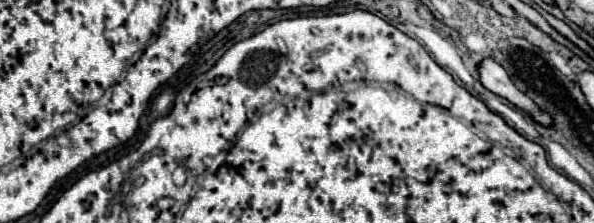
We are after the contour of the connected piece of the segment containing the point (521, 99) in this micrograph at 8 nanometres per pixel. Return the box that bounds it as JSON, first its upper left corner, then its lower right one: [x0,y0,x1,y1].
[478,58,552,126]

